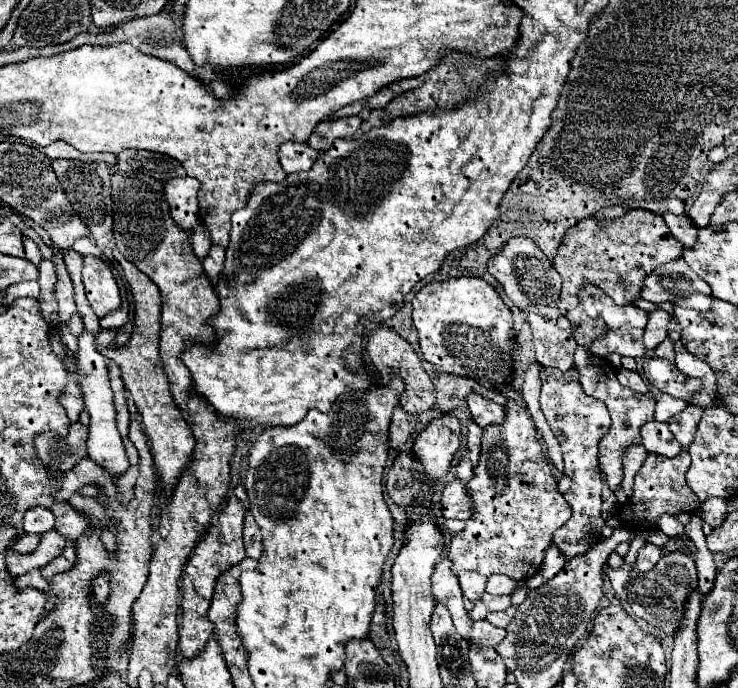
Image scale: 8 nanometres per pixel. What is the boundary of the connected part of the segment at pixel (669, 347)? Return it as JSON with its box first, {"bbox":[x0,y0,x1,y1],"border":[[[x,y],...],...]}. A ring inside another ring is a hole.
{"bbox":[655,339,675,361],"border":[[[665,339],[661,345],[657,345],[657,349],[655,349],[655,355],[657,357],[661,357],[661,359],[667,359],[667,361],[675,360],[675,351],[674,351],[674,343],[671,343],[669,339]]]}

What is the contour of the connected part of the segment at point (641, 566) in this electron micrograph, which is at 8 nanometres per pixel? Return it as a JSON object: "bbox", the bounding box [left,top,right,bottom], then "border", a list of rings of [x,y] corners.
{"bbox":[633,543,661,573],"border":[[[647,543],[647,545],[639,551],[639,555],[637,555],[637,561],[633,563],[633,571],[635,571],[635,573],[651,571],[651,569],[657,565],[659,559],[661,559],[659,547],[653,545],[653,543]]]}

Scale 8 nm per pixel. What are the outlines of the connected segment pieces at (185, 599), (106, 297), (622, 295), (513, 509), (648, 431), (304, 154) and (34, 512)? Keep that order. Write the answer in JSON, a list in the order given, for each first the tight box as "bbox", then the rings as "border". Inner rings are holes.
[{"bbox":[179,497,247,657],"border":[[[229,497],[225,501],[225,507],[221,515],[215,517],[213,525],[205,533],[205,537],[199,541],[195,551],[185,563],[183,577],[181,577],[181,621],[179,621],[179,651],[183,657],[197,657],[205,643],[213,637],[213,627],[209,625],[207,619],[207,609],[211,605],[213,593],[215,593],[215,583],[221,573],[237,565],[239,561],[245,559],[245,549],[243,549],[243,517],[247,509],[237,497]]]},{"bbox":[83,255,121,317],"border":[[[93,255],[83,259],[83,279],[85,279],[85,293],[91,301],[93,311],[97,317],[105,317],[117,309],[121,309],[121,293],[111,269]]]},{"bbox":[553,209,683,347],"border":[[[633,209],[617,219],[595,221],[587,217],[569,227],[553,259],[553,267],[563,279],[561,305],[569,305],[559,307],[559,311],[571,321],[577,343],[589,347],[597,339],[597,335],[603,335],[607,331],[603,320],[591,319],[581,313],[581,307],[577,305],[577,289],[583,279],[593,281],[597,287],[601,287],[617,305],[635,305],[641,295],[641,285],[645,277],[655,267],[675,261],[679,257],[683,257],[683,245],[677,245],[677,241],[673,241],[663,217],[647,209]]]},{"bbox":[447,387,571,581],"border":[[[505,387],[501,393],[509,401],[507,421],[505,425],[483,429],[481,461],[473,481],[467,483],[475,513],[467,519],[465,529],[453,535],[447,555],[453,561],[455,575],[461,571],[475,571],[485,577],[503,573],[521,581],[539,573],[545,551],[553,543],[553,533],[569,521],[571,507],[557,489],[553,465],[545,453],[547,447],[531,415],[523,411],[521,395],[513,387]]]},{"bbox":[641,421,681,457],"border":[[[651,421],[641,427],[641,437],[643,445],[651,453],[659,453],[665,457],[675,457],[681,451],[681,443],[675,439],[667,423]]]},{"bbox":[279,143,319,175],"border":[[[285,143],[279,151],[279,163],[287,175],[297,171],[309,171],[317,157],[319,151],[313,149],[309,143]]]},{"bbox":[23,507,55,533],"border":[[[31,507],[27,513],[25,513],[25,523],[23,523],[23,529],[27,533],[45,533],[45,531],[51,531],[55,527],[55,515],[45,509],[45,507]]]}]

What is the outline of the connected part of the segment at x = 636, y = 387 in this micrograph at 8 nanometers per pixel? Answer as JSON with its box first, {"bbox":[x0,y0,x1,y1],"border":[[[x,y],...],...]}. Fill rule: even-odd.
{"bbox":[617,369,649,395],"border":[[[617,369],[617,381],[623,385],[623,387],[629,387],[637,393],[647,393],[649,395],[649,389],[647,389],[647,383],[641,379],[639,373],[635,371],[627,371],[627,369]]]}

